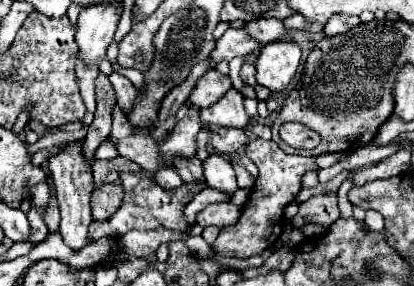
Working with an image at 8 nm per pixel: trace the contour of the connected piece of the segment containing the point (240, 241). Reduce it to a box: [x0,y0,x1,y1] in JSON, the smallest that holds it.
[213,138,319,258]

